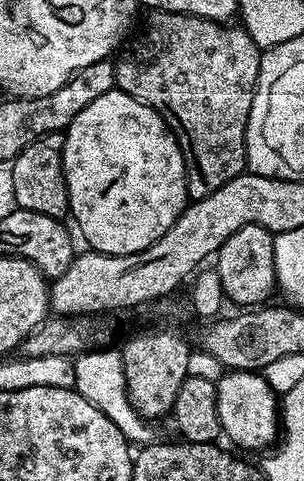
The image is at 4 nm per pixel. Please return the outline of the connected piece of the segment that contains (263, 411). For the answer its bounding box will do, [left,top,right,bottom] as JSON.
[216,371,282,450]

